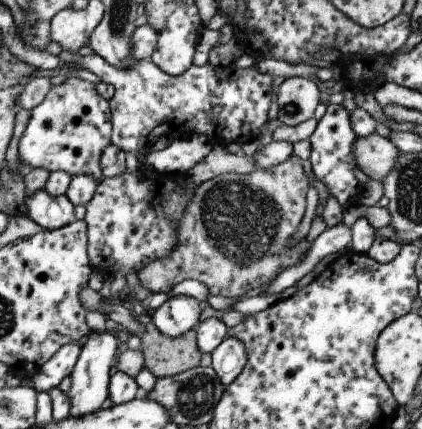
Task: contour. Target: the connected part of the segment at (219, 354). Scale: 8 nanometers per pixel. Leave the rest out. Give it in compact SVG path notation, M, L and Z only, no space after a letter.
M223 341L211 351L211 356L212 367L224 387L240 375L247 362L247 351L238 341Z

